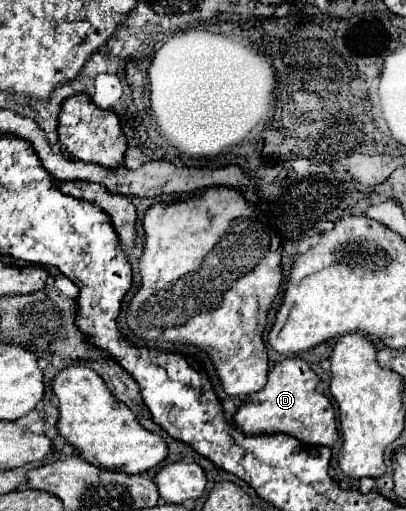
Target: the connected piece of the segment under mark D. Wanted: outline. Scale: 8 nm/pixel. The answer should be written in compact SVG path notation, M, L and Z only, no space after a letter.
M285 358L271 372L263 390L245 398L233 422L239 432L287 434L309 446L333 446L337 442L337 418L331 400L317 392L319 378L301 358Z

